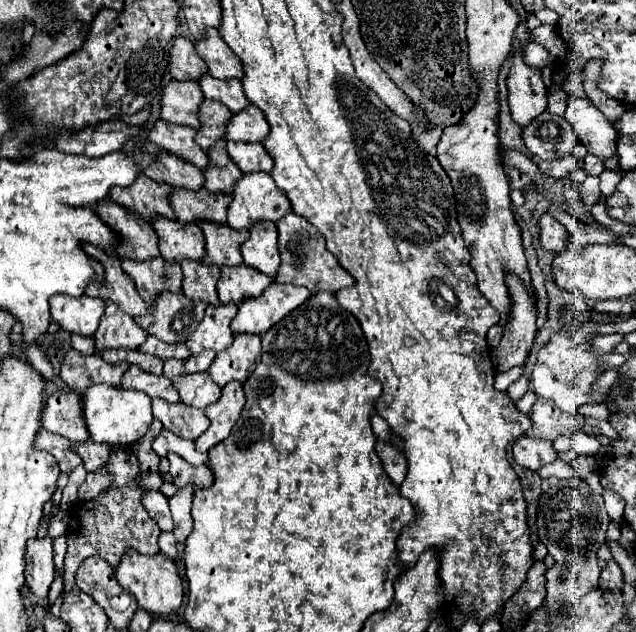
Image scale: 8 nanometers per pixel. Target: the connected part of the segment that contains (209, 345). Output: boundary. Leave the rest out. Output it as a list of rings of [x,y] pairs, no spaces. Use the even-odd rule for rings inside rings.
[[[228,304],[228,306],[210,306],[206,308],[206,316],[200,322],[200,326],[196,328],[196,332],[190,336],[190,340],[186,342],[188,350],[192,356],[198,356],[204,350],[214,350],[214,352],[222,352],[224,348],[228,348],[234,340],[230,324],[234,320],[238,312],[236,304]]]

